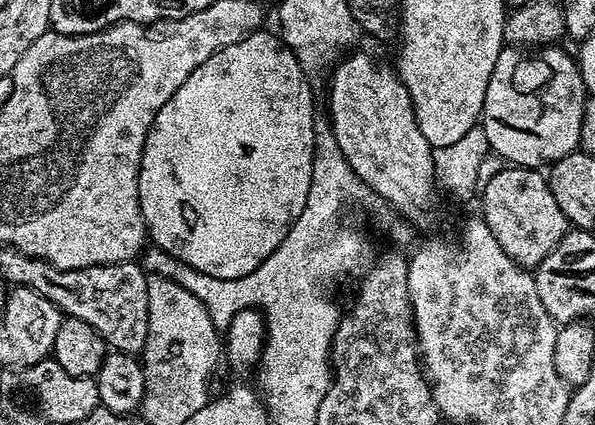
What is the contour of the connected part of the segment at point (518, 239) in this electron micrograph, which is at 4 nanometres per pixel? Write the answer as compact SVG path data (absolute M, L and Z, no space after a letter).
M508 165L505 168L505 171L490 176L488 184L486 184L487 179L483 184L485 187L482 218L486 221L490 233L494 235L494 241L498 241L498 245L502 245L504 252L514 262L525 269L535 269L552 252L554 245L558 245L558 241L562 241L562 237L570 230L570 224L562 213L558 201L554 201L554 193L548 188L547 178L539 170L519 165Z

